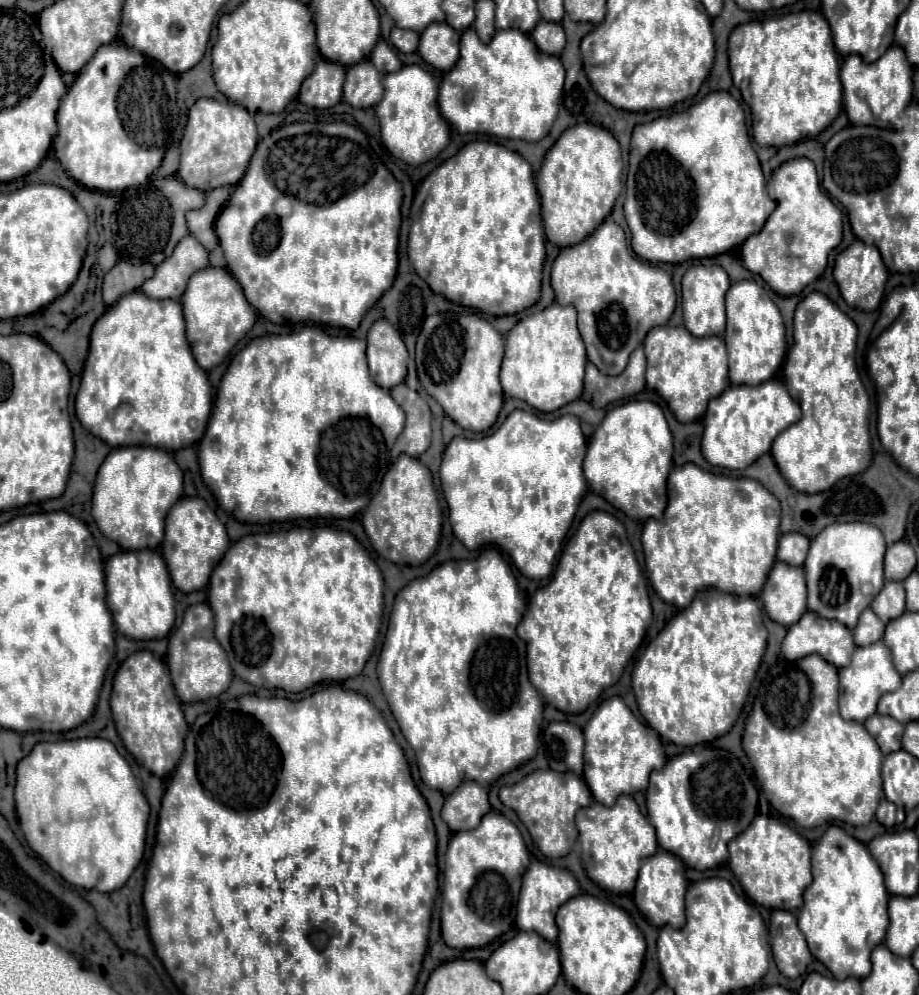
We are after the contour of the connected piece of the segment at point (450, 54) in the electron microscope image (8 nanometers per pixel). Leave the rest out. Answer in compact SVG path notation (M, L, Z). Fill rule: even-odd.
M433 24L421 32L419 54L433 68L447 72L459 58L459 38L461 34L449 24Z

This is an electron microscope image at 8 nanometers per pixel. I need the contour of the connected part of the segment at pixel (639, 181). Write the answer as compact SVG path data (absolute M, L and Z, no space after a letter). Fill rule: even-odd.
M713 92L707 98L703 98L701 102L693 104L691 108L687 108L685 112L677 112L671 116L661 116L653 122L645 122L645 124L637 124L633 128L633 136L631 136L631 152L629 152L629 172L627 172L627 194L625 194L625 220L629 224L631 230L631 246L633 252L639 254L641 258L649 260L649 262L665 262L665 264L679 264L691 258L709 258L709 256L719 256L729 252L735 246L741 246L751 234L759 232L767 220L767 216L775 210L775 202L767 196L765 192L765 178L761 172L761 164L757 160L757 154L749 142L749 134L747 134L747 126L745 126L745 112L739 106L739 102L729 96L727 92Z

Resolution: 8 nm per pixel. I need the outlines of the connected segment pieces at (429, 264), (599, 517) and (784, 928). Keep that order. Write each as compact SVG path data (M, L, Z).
M475 140L435 168L411 204L409 260L435 294L493 316L533 306L541 290L545 234L531 164L501 144Z
M591 512L581 520L577 532L565 544L553 580L533 594L529 610L517 626L519 638L527 642L529 680L545 698L545 702L557 710L567 714L583 712L591 702L599 698L605 688L613 686L621 678L649 624L651 602L647 586L643 582L623 524L607 512Z
M773 910L769 934L779 972L787 978L799 978L805 974L813 956L807 948L805 936L797 928L797 918L787 910Z

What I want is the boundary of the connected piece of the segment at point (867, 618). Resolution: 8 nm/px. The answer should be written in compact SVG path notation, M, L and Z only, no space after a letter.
M867 608L861 614L857 628L853 630L855 644L857 646L869 646L869 644L881 640L883 638L883 632L885 632L885 624L877 618L877 614L873 614L871 608Z

